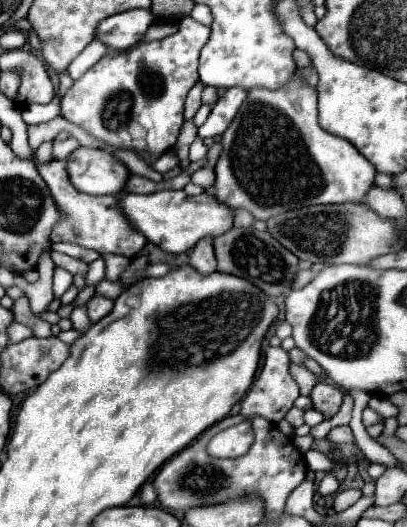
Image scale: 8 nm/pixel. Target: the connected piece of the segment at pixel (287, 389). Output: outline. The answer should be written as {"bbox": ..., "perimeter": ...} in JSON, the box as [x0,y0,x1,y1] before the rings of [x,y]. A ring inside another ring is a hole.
{"bbox":[241,347,299,423],"perimeter":[[[271,347],[265,351],[265,365],[259,371],[257,379],[253,381],[249,393],[241,399],[241,407],[243,407],[241,415],[245,419],[253,419],[253,415],[257,415],[257,417],[269,419],[271,423],[279,423],[287,415],[287,411],[293,407],[295,399],[299,397],[299,387],[289,373],[289,365],[291,365],[291,359],[285,349]]]}

